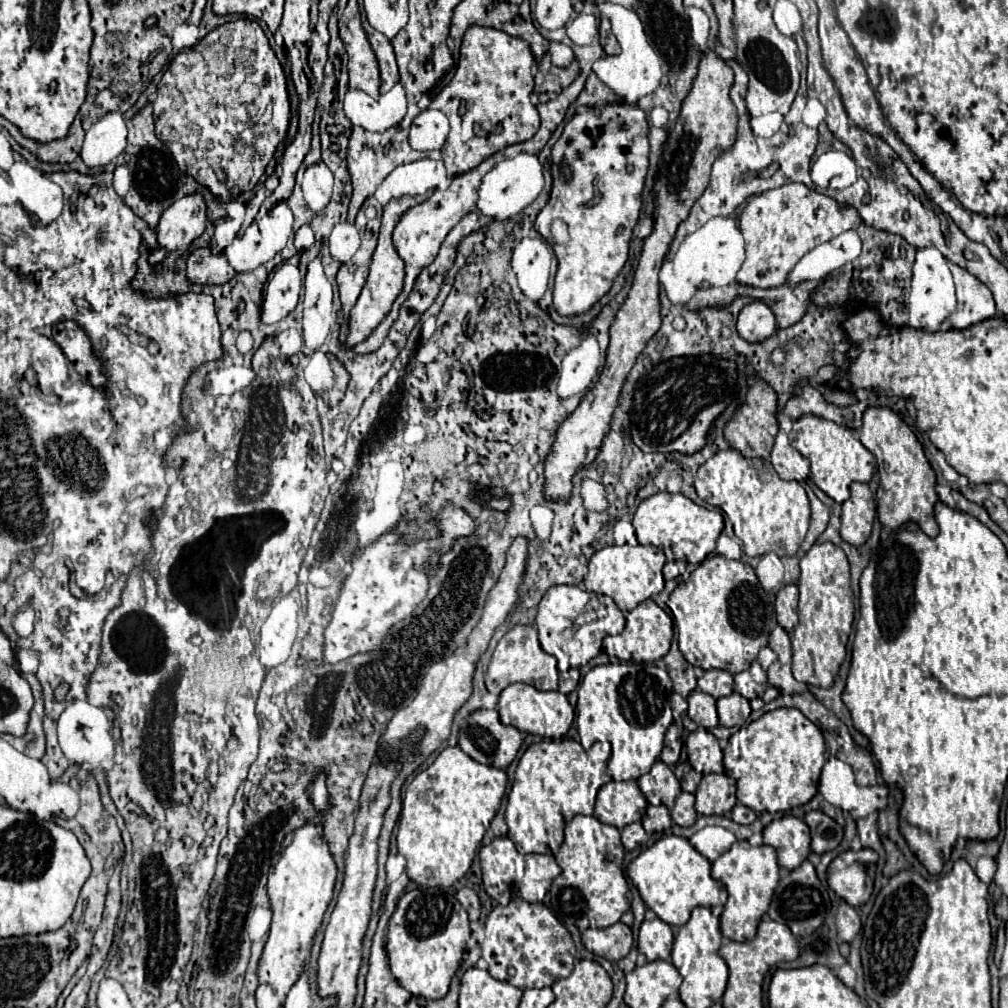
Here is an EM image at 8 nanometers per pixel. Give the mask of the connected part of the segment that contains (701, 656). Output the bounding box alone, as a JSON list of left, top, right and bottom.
[668,556,768,674]

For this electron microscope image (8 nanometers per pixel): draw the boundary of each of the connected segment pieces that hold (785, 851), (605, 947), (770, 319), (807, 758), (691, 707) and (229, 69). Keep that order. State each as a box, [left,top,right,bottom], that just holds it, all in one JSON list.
[[764,816,810,872],[582,922,632,962],[738,302,776,342],[724,708,828,812],[686,690,718,728],[152,18,290,202]]

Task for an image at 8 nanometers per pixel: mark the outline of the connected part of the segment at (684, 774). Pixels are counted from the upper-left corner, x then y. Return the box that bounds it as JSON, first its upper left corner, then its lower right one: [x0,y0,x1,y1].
[674,764,702,794]

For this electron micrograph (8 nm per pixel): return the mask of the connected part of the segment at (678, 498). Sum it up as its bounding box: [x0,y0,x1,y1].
[634,492,724,564]

